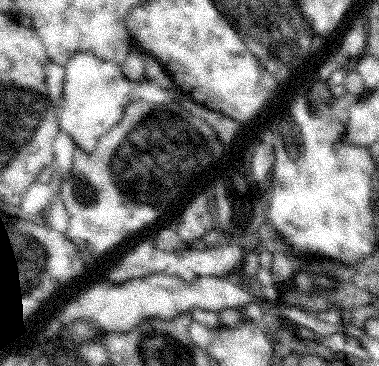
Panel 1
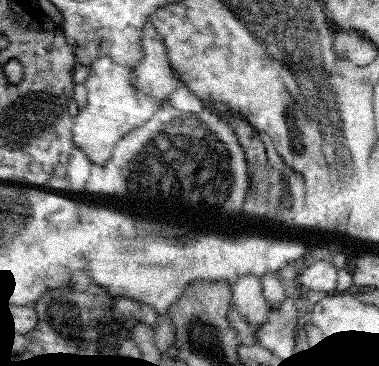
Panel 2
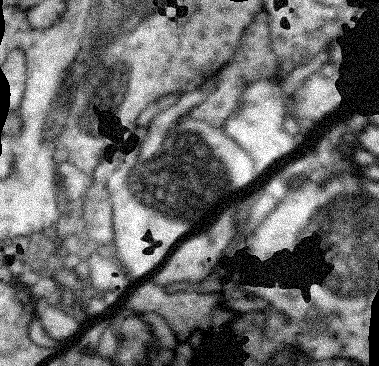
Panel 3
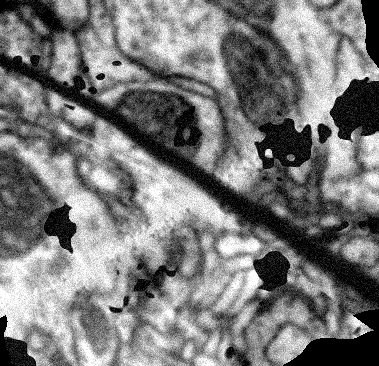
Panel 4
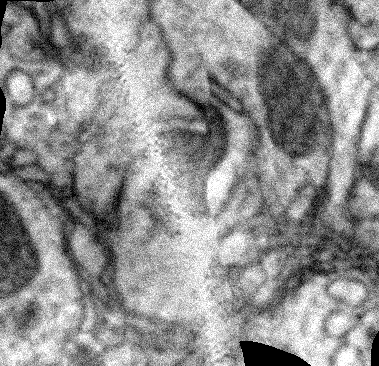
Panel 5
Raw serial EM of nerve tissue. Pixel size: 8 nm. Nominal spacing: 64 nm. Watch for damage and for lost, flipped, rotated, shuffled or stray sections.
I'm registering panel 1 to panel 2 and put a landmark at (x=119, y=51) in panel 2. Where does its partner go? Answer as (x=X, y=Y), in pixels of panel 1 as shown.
(x=96, y=46)

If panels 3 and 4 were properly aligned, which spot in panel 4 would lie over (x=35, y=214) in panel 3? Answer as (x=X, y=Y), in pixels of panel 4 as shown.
(x=338, y=195)

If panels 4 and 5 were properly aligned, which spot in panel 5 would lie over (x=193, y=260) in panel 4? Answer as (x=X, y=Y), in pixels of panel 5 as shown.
(x=131, y=351)

